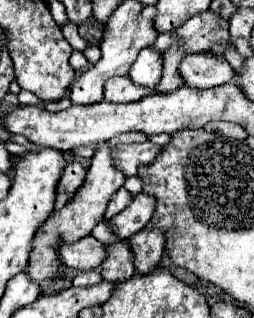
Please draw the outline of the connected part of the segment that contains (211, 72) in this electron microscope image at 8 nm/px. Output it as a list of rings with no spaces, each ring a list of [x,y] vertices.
[[[189,54],[179,64],[179,76],[189,88],[215,88],[233,80],[235,72],[225,58],[211,54]]]

